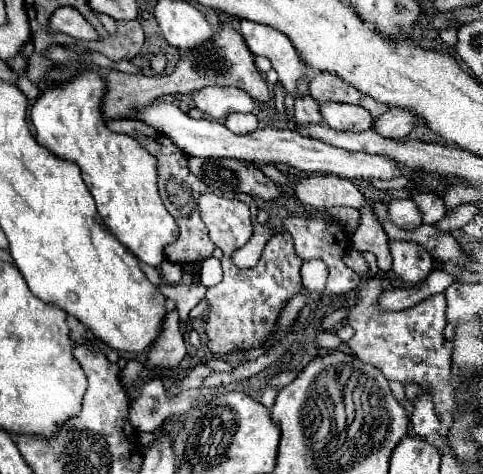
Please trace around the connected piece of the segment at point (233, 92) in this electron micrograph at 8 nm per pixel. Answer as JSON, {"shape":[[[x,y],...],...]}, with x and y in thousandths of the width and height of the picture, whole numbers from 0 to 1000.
{"shape":[[[420,184],[400,200],[412,234],[445,255],[466,255],[478,238],[520,238],[532,217],[495,184]]]}

